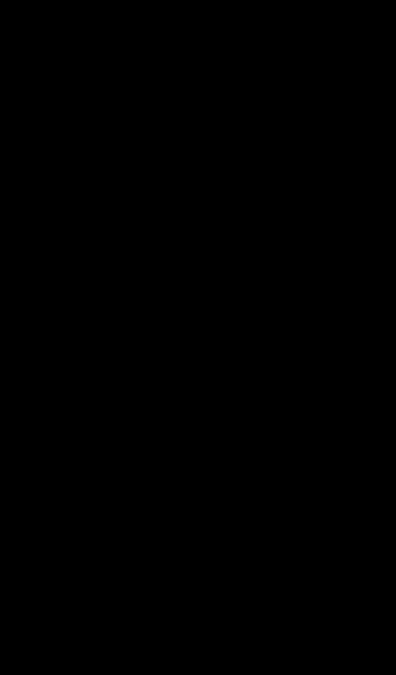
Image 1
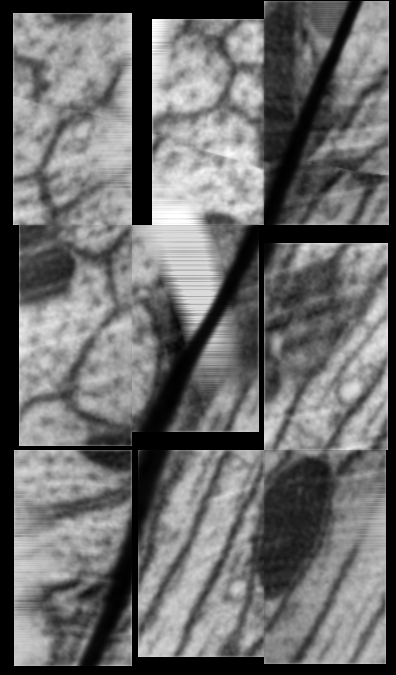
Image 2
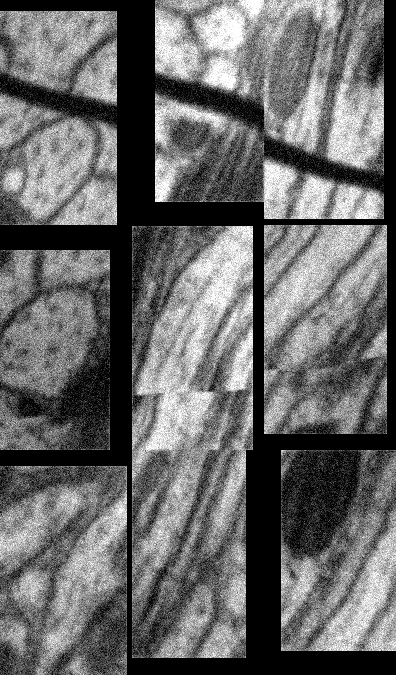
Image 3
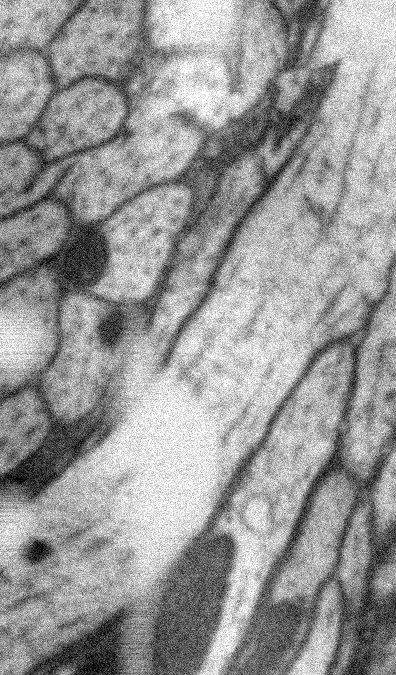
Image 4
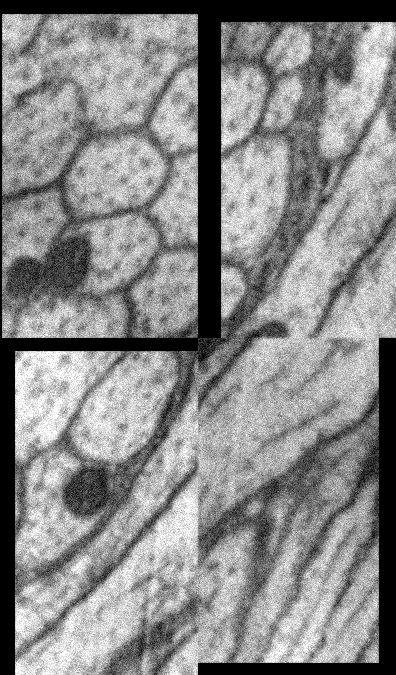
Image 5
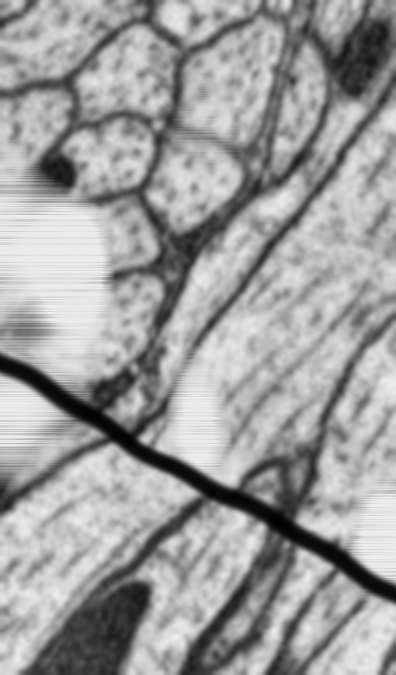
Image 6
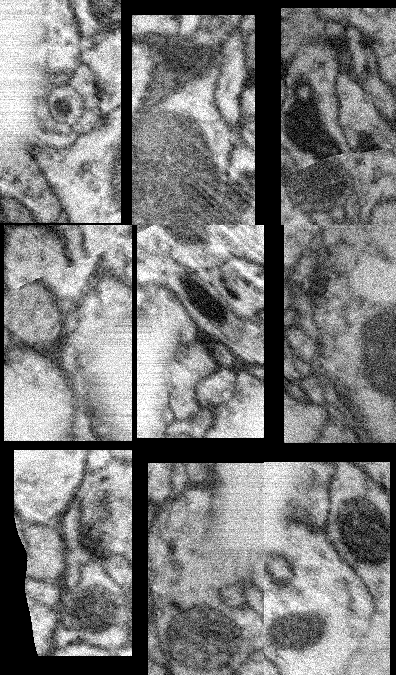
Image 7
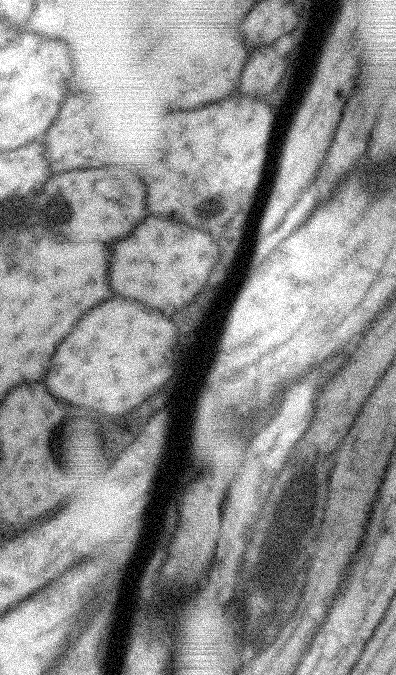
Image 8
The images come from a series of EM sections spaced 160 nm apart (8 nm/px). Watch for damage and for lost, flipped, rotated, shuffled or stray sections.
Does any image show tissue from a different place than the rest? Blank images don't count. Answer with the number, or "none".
7

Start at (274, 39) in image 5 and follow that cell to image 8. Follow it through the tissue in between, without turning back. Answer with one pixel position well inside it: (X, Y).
(273, 16)

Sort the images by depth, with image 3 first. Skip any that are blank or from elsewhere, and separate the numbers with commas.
3, 2, 8, 5, 6, 4

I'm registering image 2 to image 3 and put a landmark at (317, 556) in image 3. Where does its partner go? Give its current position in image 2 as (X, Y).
(277, 599)

